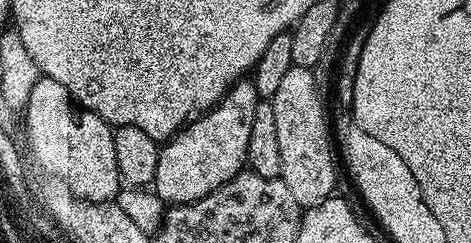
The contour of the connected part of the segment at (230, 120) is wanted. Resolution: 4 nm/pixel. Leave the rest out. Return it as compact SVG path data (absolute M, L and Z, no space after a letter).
M250 78L237 80L214 108L184 125L158 154L158 174L154 191L165 205L189 204L206 198L240 172L245 171L254 114L262 102Z

